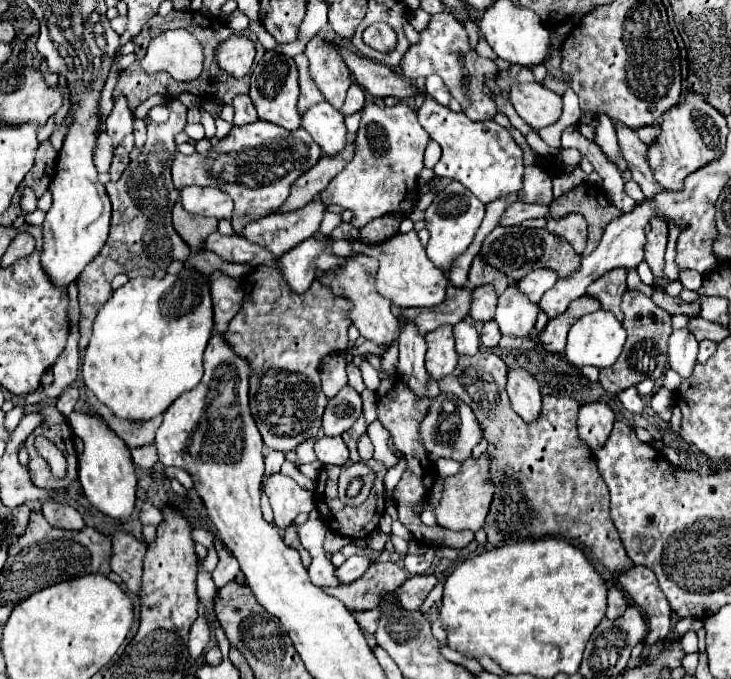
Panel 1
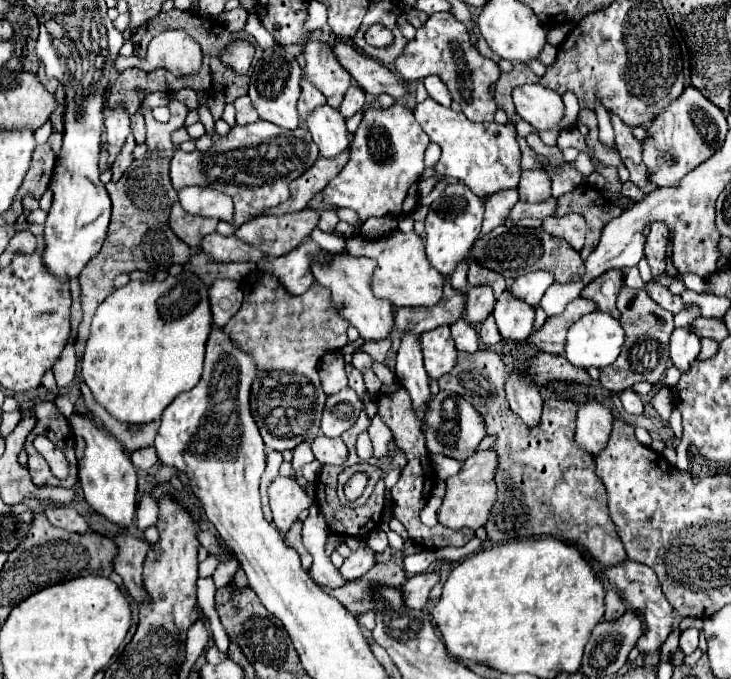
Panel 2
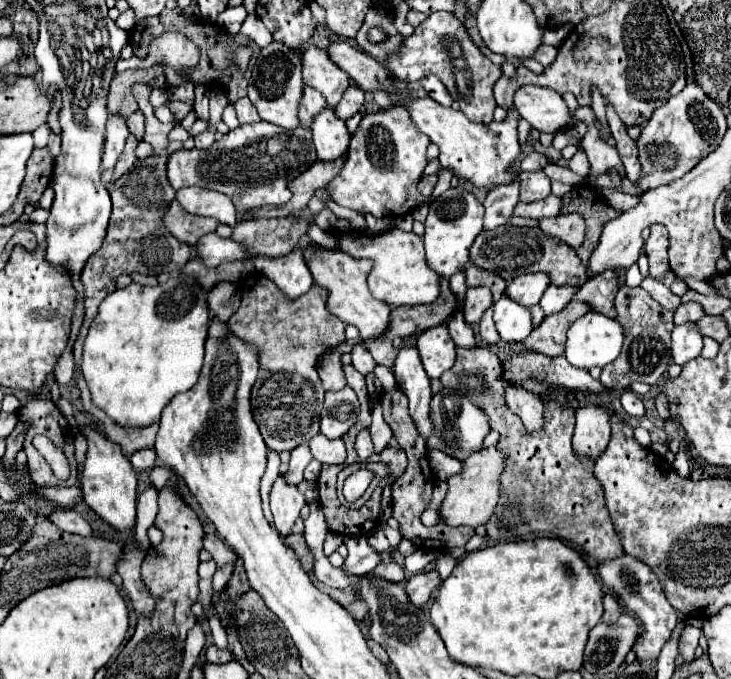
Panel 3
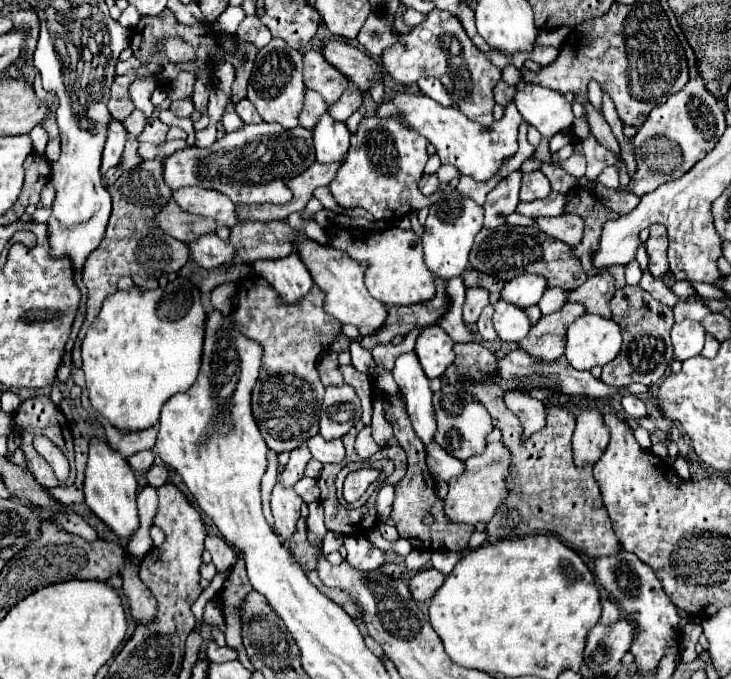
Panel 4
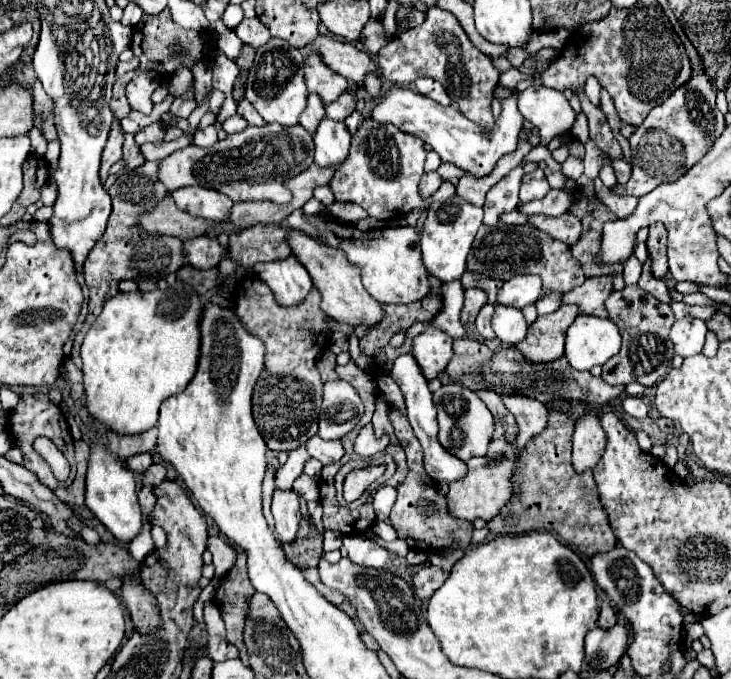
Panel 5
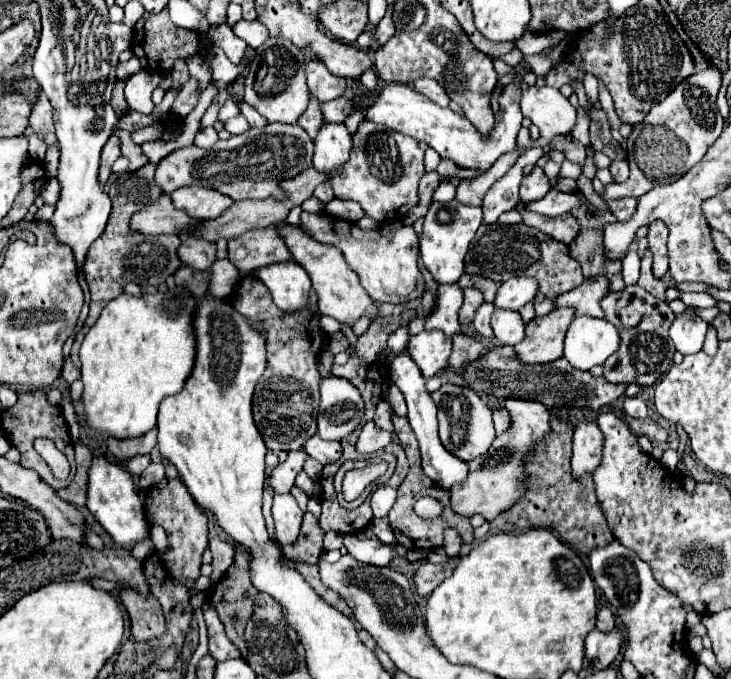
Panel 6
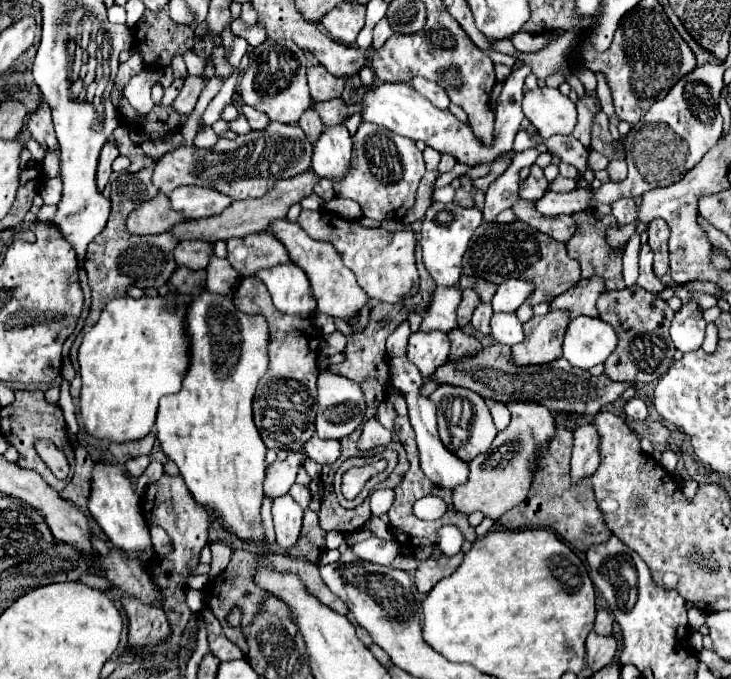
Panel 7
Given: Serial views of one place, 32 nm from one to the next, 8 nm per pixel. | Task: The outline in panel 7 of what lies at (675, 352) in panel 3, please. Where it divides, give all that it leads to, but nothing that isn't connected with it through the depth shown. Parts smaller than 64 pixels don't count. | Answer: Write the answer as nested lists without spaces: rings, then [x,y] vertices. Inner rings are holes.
[[[688,302],[682,306],[682,310],[674,316],[670,326],[670,338],[674,346],[686,354],[694,352],[702,346],[706,334],[706,322],[702,318],[702,308],[694,302]]]

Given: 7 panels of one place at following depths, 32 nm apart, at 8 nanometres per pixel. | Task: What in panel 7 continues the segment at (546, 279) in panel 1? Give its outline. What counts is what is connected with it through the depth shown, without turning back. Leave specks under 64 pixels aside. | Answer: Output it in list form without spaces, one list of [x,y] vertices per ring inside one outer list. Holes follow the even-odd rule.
[[[506,280],[494,294],[494,312],[516,312],[532,294],[530,280]]]

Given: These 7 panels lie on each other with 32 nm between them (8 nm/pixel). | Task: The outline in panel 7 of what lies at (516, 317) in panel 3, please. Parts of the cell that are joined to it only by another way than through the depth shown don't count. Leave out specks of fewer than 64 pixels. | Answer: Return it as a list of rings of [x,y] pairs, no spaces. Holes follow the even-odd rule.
[[[494,312],[490,326],[492,326],[492,338],[498,344],[514,346],[524,338],[522,322],[516,318],[514,312]]]

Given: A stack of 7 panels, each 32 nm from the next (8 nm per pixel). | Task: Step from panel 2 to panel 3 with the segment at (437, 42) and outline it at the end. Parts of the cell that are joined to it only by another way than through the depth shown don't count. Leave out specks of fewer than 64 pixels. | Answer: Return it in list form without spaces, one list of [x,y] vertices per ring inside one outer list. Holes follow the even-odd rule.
[[[452,12],[430,14],[410,38],[404,38],[402,48],[388,58],[388,68],[400,82],[416,82],[428,74],[434,74],[448,88],[454,102],[460,104],[460,110],[468,120],[482,124],[490,124],[494,120],[492,116],[496,102],[492,88],[502,76],[502,70],[474,46],[464,24]]]

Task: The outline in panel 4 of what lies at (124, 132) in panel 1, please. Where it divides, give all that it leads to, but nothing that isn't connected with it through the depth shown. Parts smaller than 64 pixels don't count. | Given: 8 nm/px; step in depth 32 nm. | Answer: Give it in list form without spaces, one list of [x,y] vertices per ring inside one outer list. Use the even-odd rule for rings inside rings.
[[[110,120],[108,124],[108,140],[106,140],[106,146],[104,146],[104,154],[102,154],[102,168],[100,172],[106,174],[108,168],[116,166],[120,156],[122,156],[122,150],[124,150],[124,142],[126,142],[126,128],[120,120]]]

